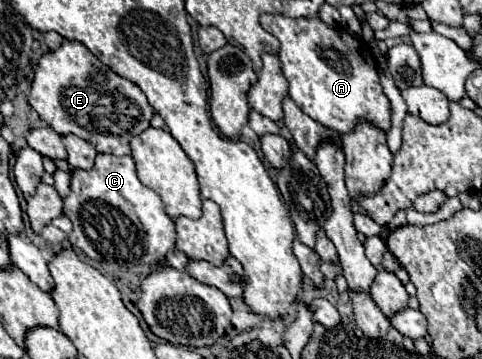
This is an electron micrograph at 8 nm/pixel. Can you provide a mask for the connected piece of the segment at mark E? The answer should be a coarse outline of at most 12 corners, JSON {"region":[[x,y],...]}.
{"region":[[79,41],[39,59],[29,105],[59,135],[131,155],[155,113]]}

